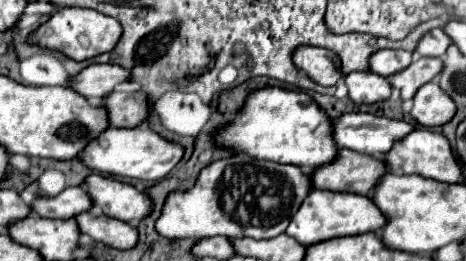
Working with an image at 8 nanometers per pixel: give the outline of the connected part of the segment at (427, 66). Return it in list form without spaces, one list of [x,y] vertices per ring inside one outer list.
[[[416,58],[408,68],[392,74],[388,80],[392,88],[400,92],[400,98],[408,102],[412,100],[412,96],[420,86],[424,86],[426,82],[434,80],[440,74],[440,68],[442,68],[442,58]]]

